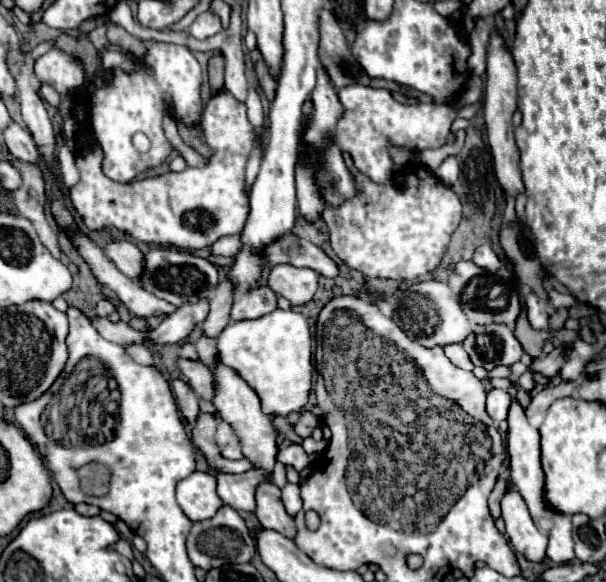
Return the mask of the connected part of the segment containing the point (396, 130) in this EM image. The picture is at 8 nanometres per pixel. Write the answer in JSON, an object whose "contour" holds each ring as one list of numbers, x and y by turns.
{"contour":[[349,85,343,87,337,95,345,107,345,113,337,123,335,141,341,151,347,151,353,157,355,167,375,183,383,183,391,177,391,173,395,173,395,163,387,153,389,143,417,151,437,149,447,143,451,123,457,117,449,105,401,105,391,97,387,89]]}

